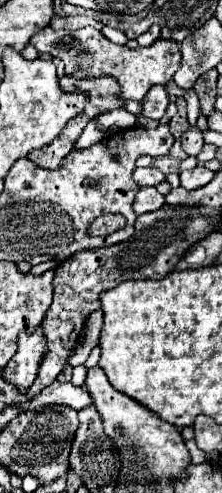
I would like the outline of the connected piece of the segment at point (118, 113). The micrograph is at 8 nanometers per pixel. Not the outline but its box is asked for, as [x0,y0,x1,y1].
[96,108,136,130]

